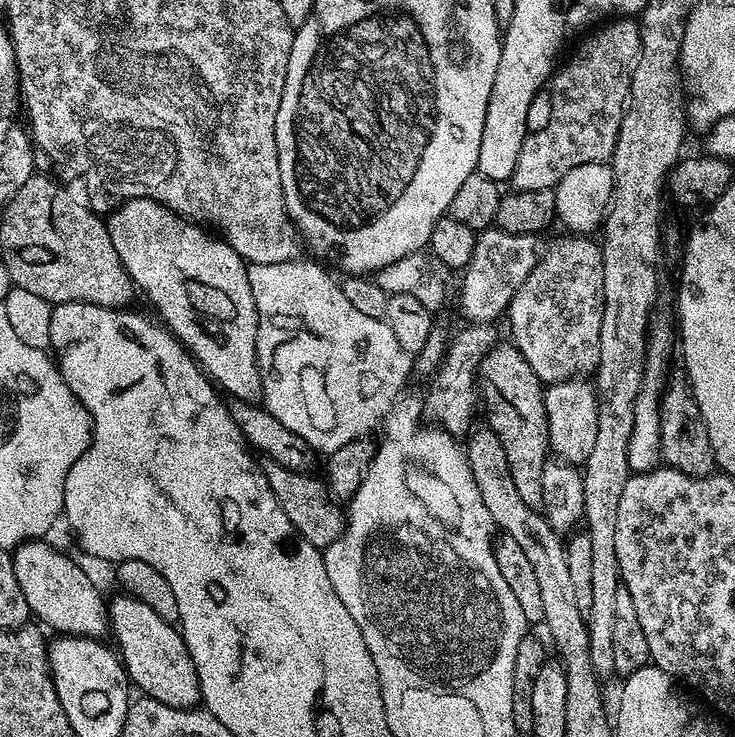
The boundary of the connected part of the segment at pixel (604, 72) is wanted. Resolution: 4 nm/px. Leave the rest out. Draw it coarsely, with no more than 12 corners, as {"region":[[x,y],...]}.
{"region":[[616,18],[550,81],[550,122],[525,136],[515,191],[555,189],[611,157],[640,25]]}

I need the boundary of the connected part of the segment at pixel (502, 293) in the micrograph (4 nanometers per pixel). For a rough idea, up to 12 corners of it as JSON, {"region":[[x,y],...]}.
{"region":[[535,235],[476,237],[460,308],[495,323],[540,257]]}

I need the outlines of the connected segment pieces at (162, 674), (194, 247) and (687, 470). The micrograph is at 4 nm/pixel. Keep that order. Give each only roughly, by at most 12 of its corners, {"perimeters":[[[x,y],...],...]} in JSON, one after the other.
{"perimeters":[[[119,594],[111,635],[131,683],[175,708],[201,703],[183,635]],[[157,200],[106,220],[155,315],[259,401],[249,265]],[[687,375],[660,394],[660,459],[702,478],[717,471]]]}

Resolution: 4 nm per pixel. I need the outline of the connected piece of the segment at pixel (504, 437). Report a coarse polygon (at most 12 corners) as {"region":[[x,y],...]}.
{"region":[[515,344],[478,373],[498,434],[526,506],[543,509],[550,408]]}

